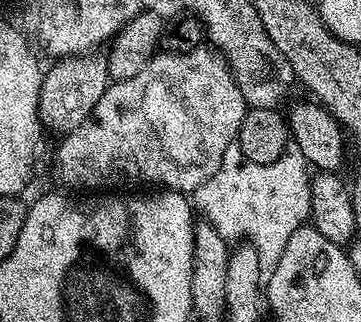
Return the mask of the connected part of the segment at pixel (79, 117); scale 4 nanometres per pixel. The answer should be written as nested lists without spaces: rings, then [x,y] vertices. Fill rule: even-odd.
[[[103,52],[83,53],[56,59],[49,70],[44,71],[39,91],[38,112],[40,123],[58,134],[76,129],[101,100],[101,95],[110,87],[107,55]]]

